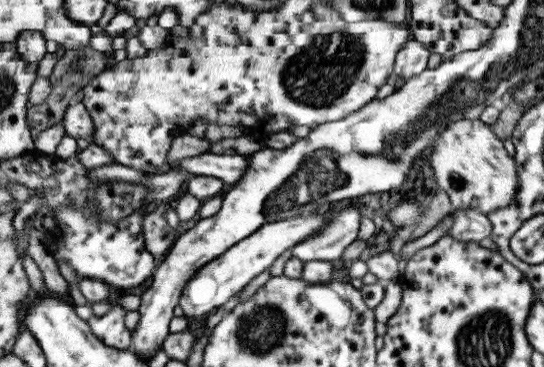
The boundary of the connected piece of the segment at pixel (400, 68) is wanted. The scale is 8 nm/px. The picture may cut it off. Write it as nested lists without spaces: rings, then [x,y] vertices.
[[[411,37],[395,56],[393,73],[404,80],[416,76],[426,68],[430,53]]]

